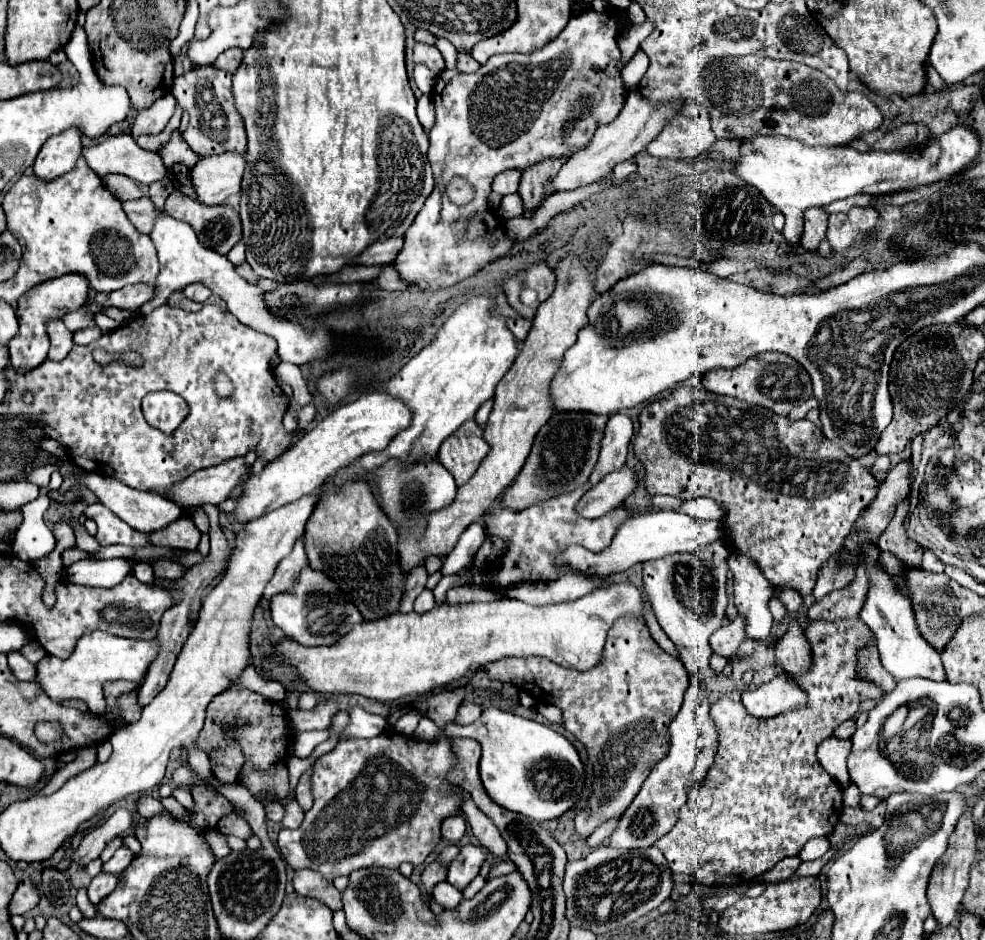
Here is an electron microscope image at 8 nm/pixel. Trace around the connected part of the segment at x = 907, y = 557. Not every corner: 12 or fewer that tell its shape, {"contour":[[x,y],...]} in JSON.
{"contour":[[908,499],[878,539],[882,551],[902,561],[898,585],[910,599],[902,581],[906,569],[922,569],[922,547],[906,537],[904,521]]}

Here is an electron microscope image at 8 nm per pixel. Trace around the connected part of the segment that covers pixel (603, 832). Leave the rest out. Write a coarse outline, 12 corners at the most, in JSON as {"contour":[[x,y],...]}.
{"contour":[[620,817],[602,823],[588,839],[586,846],[602,843],[620,823]]}

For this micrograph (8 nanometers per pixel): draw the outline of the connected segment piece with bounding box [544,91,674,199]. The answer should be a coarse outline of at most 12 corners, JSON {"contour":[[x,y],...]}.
{"contour":[[630,91],[544,185],[544,199],[594,183],[644,151],[674,109]]}

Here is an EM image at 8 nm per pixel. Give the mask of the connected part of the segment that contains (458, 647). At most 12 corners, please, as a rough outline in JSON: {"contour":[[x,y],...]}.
{"contour":[[630,583],[436,605],[276,653],[318,693],[428,695],[504,657],[588,671]]}

